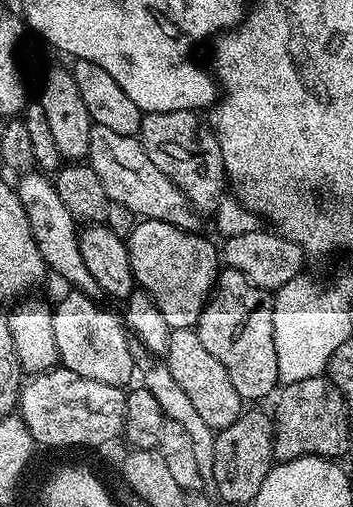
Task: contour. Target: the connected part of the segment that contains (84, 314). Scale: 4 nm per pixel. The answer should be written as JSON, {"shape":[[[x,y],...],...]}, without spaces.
{"shape":[[[73,289],[52,308],[55,325],[55,345],[60,366],[79,373],[79,377],[91,377],[91,381],[103,381],[103,385],[115,385],[124,388],[125,383],[132,384],[135,368],[131,349],[131,339],[127,329],[113,311],[108,311],[95,299],[88,299],[82,291]]]}

